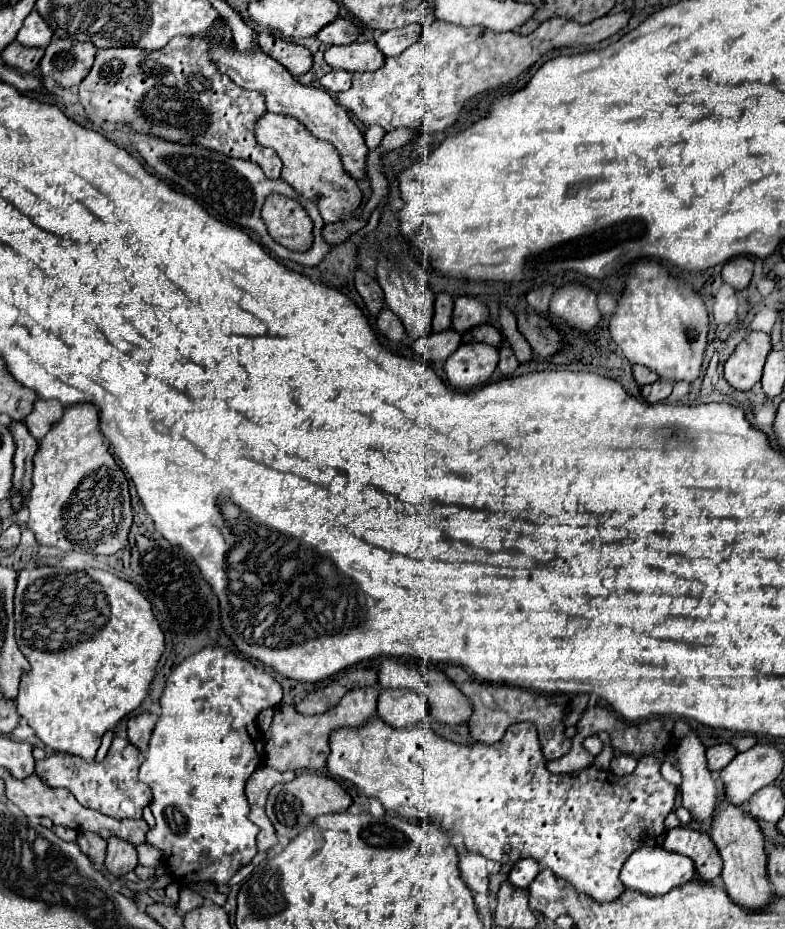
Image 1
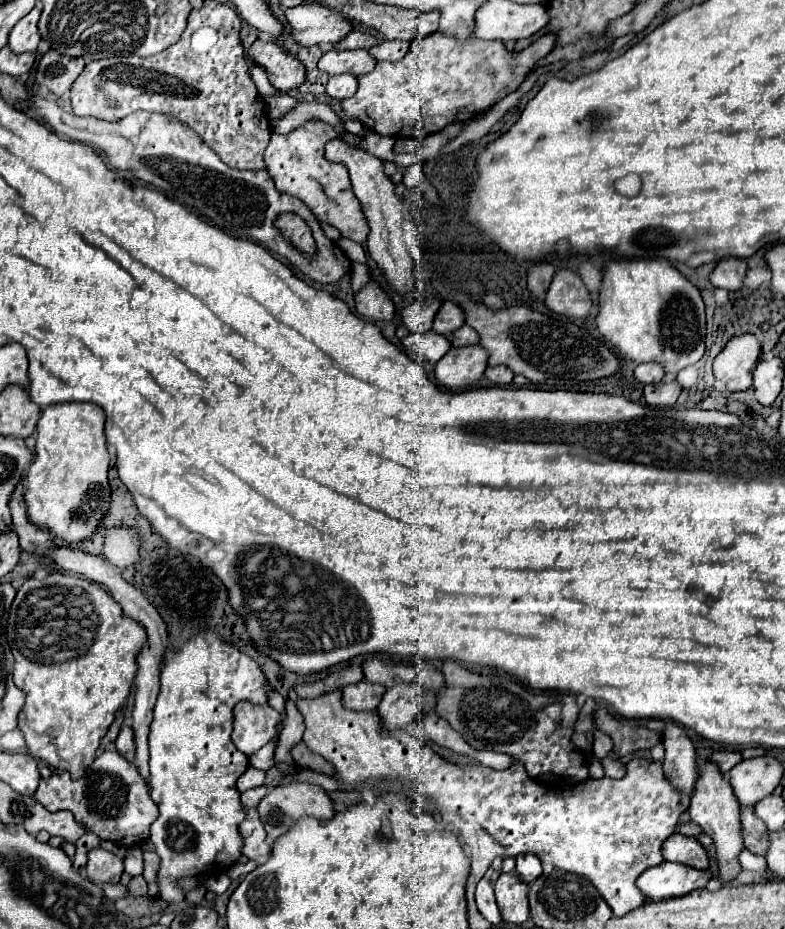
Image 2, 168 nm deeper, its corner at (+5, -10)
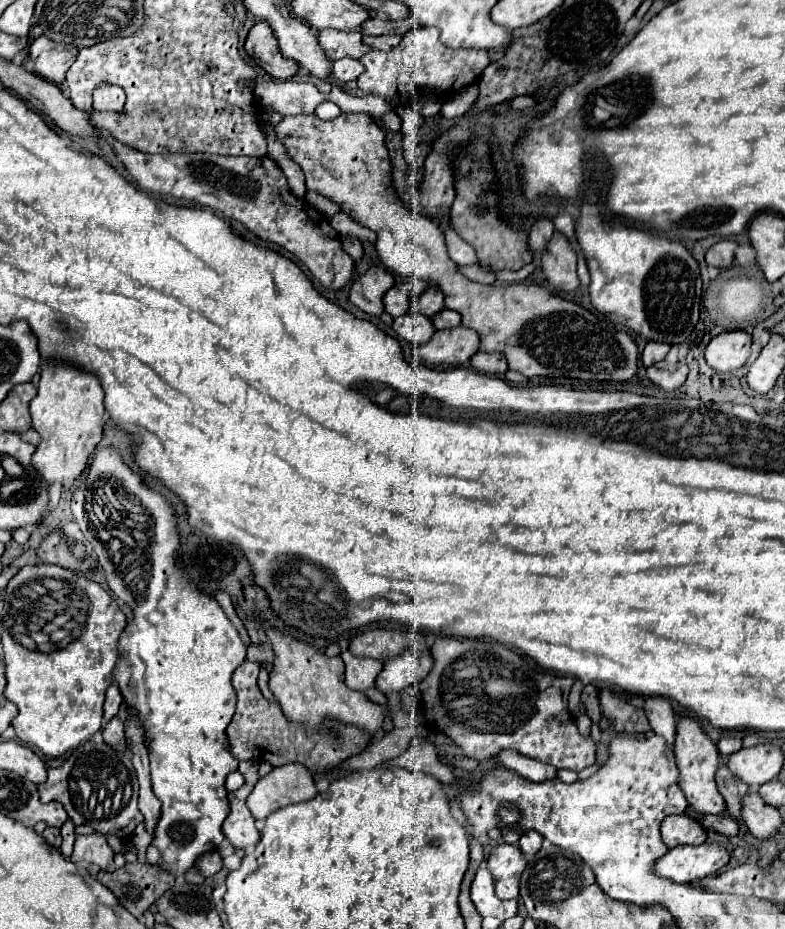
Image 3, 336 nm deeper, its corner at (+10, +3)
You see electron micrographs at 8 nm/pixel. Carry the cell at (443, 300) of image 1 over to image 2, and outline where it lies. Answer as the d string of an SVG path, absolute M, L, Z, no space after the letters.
M427 298L427 300L415 300L411 306L403 310L403 322L405 326L415 332L423 334L433 328L433 320L441 308L441 300Z

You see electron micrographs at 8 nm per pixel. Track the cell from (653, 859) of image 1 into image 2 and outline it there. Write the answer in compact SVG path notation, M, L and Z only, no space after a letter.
M663 862L647 868L635 884L649 900L669 900L673 896L685 896L691 890L703 888L709 878L709 870L695 870L685 864Z

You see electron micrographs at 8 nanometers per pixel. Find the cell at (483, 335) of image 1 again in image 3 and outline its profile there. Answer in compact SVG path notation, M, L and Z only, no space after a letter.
M442 309L440 313L436 313L436 315L432 317L432 325L434 325L436 329L452 329L452 327L458 327L458 325L460 325L460 313Z

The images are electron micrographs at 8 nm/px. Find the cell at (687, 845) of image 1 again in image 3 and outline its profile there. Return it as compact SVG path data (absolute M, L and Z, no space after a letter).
M670 815L662 821L662 841L670 849L678 845L702 845L706 839L706 829L690 815Z

